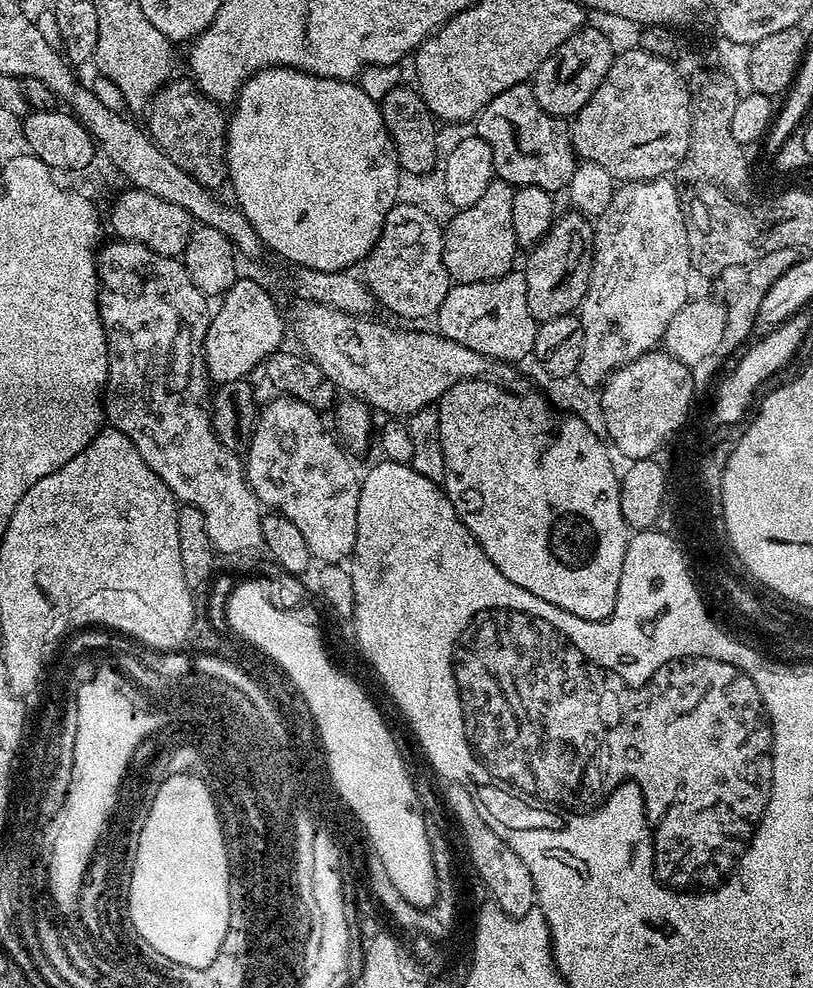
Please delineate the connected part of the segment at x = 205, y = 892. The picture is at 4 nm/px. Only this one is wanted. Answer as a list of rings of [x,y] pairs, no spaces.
[[[173,771],[166,782],[162,782],[153,804],[149,808],[148,817],[142,826],[141,836],[138,838],[136,860],[133,862],[132,877],[129,880],[129,891],[132,893],[132,903],[129,904],[132,918],[136,919],[134,926],[138,926],[140,931],[147,936],[148,940],[155,944],[159,953],[167,953],[172,956],[172,960],[179,960],[182,966],[205,966],[216,956],[220,948],[220,936],[224,936],[224,924],[228,924],[228,868],[224,868],[224,848],[220,848],[220,840],[224,836],[221,817],[217,811],[216,797],[209,788],[209,781],[203,780],[191,771]]]

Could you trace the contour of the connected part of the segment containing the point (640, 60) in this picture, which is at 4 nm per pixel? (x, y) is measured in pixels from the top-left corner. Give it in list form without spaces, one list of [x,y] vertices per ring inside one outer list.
[[[633,46],[613,59],[602,86],[594,90],[590,102],[582,106],[580,113],[570,124],[572,148],[580,160],[598,162],[598,166],[610,170],[613,180],[631,182],[634,180],[659,180],[675,173],[690,142],[692,105],[685,77],[680,77],[671,59],[655,56],[639,46]]]

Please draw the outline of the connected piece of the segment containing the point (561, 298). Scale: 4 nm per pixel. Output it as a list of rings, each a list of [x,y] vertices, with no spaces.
[[[568,210],[565,216],[564,213],[557,215],[548,235],[527,253],[528,261],[522,265],[522,271],[526,278],[526,306],[530,306],[530,314],[537,322],[573,315],[579,309],[580,303],[584,301],[592,277],[593,231],[594,224],[589,217],[583,216],[581,212],[575,210]]]

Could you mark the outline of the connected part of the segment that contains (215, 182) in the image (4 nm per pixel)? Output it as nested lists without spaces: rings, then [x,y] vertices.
[[[169,79],[152,97],[147,109],[146,131],[152,141],[174,162],[182,166],[190,178],[213,190],[225,187],[228,180],[228,122],[226,112],[202,92],[195,80]]]

